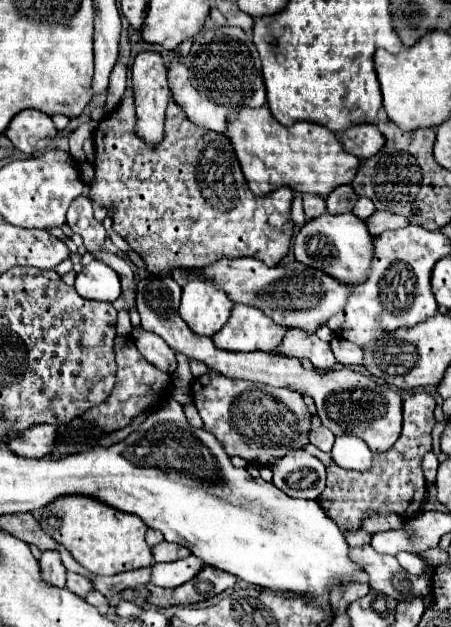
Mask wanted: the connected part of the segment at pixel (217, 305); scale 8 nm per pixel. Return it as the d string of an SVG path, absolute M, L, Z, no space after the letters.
M192 279L182 287L178 313L194 333L210 337L226 325L232 305L226 293L212 283Z

